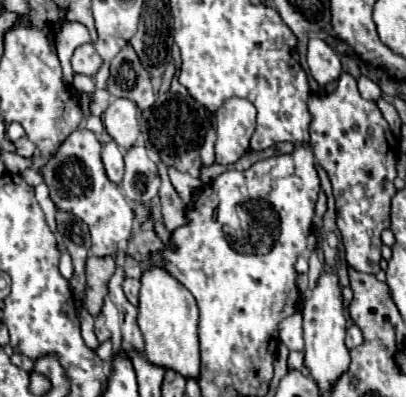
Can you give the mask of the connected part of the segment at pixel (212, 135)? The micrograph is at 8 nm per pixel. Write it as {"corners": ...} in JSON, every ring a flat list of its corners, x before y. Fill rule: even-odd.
{"corners":[[208,130,206,140,204,140,204,146,200,148,200,154,202,154,202,164,204,164,204,166,214,164,214,140,216,140,216,132,214,132,214,130]]}

